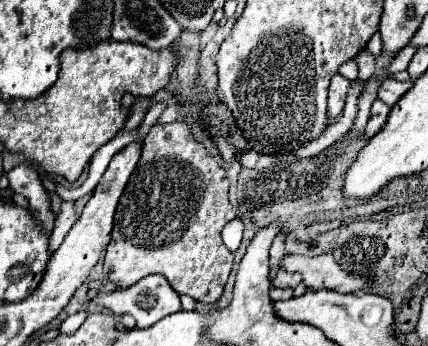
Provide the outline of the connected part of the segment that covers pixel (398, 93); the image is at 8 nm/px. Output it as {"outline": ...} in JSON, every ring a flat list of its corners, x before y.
{"outline":[[386,79,378,91,378,99,382,99,388,107,392,107,408,89,412,87,412,81,396,81,396,79]]}

